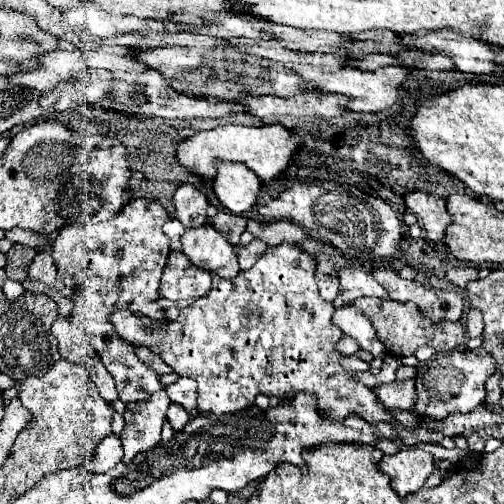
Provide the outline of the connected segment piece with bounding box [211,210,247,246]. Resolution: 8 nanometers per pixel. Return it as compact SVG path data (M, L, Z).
M219 210L219 214L211 220L211 224L223 234L223 238L229 244L239 244L239 236L247 226L247 218L241 214L231 214L231 212L223 212Z

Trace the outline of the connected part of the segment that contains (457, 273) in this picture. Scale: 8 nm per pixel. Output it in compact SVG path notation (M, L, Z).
M451 268L445 276L447 276L447 280L449 280L451 284L455 284L457 288L465 288L467 282L477 280L477 270L475 270L475 268Z

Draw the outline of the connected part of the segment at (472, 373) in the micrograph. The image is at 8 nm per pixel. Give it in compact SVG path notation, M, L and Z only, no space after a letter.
M475 348L465 352L451 352L449 356L437 356L425 364L419 364L417 372L417 400L413 410L417 410L419 416L445 418L447 414L455 412L471 412L485 400L485 380L495 372L495 360L483 348Z

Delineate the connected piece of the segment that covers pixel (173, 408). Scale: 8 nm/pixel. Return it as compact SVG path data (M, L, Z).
M171 404L169 410L167 410L167 422L173 426L175 432L179 432L189 422L189 414L185 412L185 408L181 408L177 404Z

